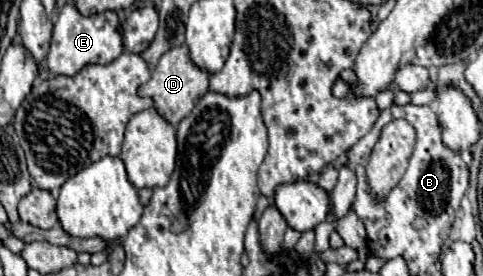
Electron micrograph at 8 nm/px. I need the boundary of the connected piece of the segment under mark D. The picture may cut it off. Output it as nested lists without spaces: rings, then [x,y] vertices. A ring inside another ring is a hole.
[[[181,45],[181,47],[169,49],[159,59],[159,63],[153,71],[153,77],[145,85],[141,85],[139,93],[141,93],[141,97],[151,97],[155,101],[155,109],[169,123],[173,123],[177,127],[179,121],[185,119],[193,111],[197,101],[209,91],[209,77],[211,77],[211,73],[207,73],[205,69],[199,69],[197,65],[193,65],[187,45]]]

